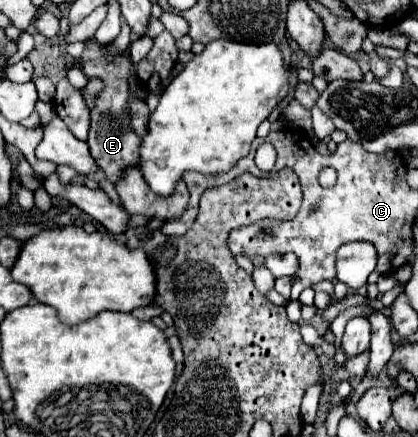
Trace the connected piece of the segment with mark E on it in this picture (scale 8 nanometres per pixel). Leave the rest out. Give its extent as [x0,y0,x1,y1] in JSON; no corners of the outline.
[78,39,142,183]

